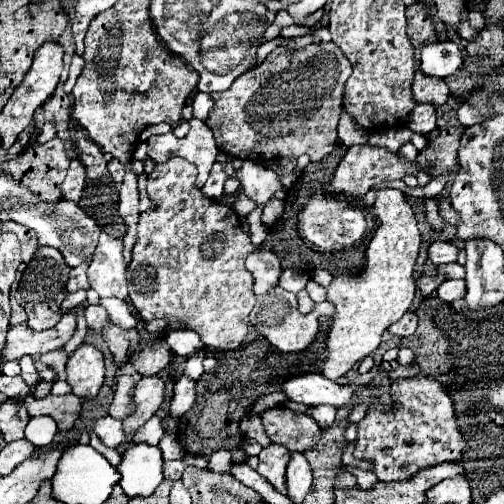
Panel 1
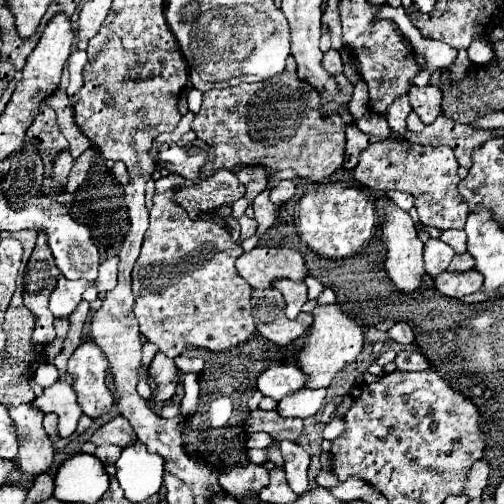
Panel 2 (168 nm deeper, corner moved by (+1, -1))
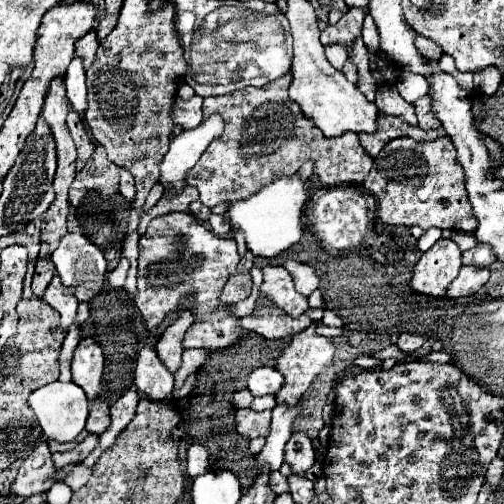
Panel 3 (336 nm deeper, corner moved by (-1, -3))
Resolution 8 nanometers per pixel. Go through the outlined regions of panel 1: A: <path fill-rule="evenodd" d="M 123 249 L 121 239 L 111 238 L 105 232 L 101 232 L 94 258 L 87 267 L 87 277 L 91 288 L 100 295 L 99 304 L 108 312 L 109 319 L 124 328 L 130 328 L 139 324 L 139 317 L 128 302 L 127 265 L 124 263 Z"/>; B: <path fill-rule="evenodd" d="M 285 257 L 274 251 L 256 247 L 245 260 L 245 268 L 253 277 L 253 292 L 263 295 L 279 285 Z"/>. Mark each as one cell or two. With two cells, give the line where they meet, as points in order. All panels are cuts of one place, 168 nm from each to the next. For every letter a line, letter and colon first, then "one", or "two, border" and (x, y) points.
A: two, border (100, 298), (114, 296), (127, 301)
B: one

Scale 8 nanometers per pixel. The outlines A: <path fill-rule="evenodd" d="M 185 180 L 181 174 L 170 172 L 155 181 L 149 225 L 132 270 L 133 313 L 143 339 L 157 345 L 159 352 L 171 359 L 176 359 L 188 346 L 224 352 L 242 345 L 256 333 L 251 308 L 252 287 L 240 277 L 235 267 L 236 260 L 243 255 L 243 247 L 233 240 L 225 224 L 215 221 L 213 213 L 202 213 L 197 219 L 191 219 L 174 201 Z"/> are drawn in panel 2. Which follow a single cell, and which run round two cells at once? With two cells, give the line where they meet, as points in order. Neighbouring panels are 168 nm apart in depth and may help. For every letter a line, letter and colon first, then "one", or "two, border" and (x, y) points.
A: one

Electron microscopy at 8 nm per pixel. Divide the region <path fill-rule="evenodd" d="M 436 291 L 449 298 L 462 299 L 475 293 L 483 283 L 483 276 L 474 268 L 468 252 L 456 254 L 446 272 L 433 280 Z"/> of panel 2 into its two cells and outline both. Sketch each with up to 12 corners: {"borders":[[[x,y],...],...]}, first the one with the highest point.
{"borders":[[[468,252],[456,254],[446,272],[462,273],[474,268]],[[475,268],[444,272],[433,280],[436,291],[462,299],[475,293],[483,276]]]}

